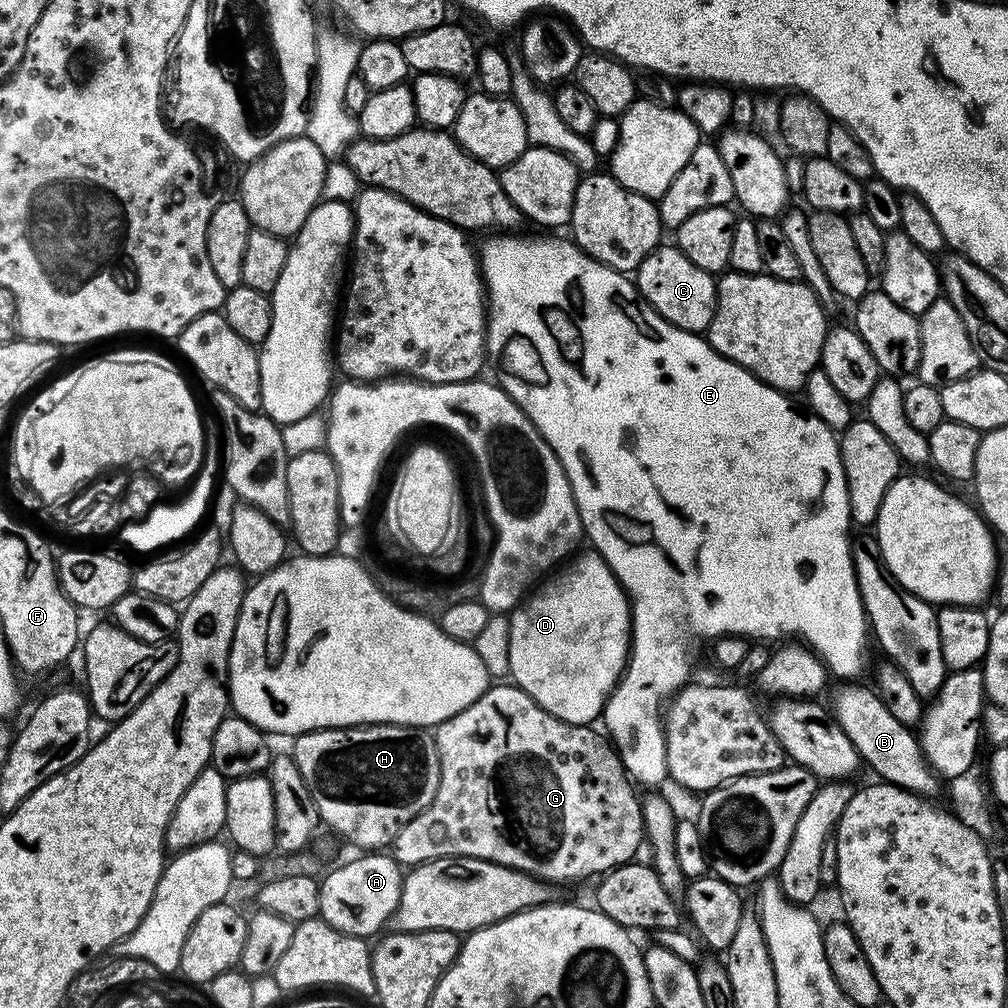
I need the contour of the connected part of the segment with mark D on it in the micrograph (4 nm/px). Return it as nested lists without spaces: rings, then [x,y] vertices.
[[[588,550],[585,556],[578,556],[561,574],[560,580],[550,581],[541,596],[534,597],[529,604],[521,603],[511,613],[508,662],[511,679],[525,692],[529,692],[547,712],[568,724],[588,726],[593,723],[595,716],[597,719],[603,713],[610,693],[616,689],[624,674],[632,642],[632,614],[628,593],[616,579],[611,566],[601,563],[600,553]]]

